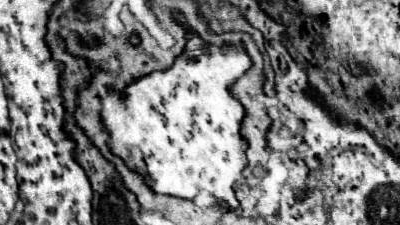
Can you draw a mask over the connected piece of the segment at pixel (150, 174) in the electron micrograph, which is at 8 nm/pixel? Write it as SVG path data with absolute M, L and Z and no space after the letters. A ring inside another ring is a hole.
M191 36L183 56L179 56L171 70L153 72L129 88L125 88L125 98L119 100L113 92L107 94L103 102L103 122L111 134L109 146L119 154L129 166L131 148L137 148L143 156L147 182L159 194L171 194L179 198L193 200L199 190L209 190L217 200L225 202L229 208L237 208L239 202L233 194L233 182L239 178L245 168L245 142L239 136L239 122L243 116L243 106L231 98L227 86L231 86L247 68L251 66L249 56L241 48L217 48L203 46L197 36Z

